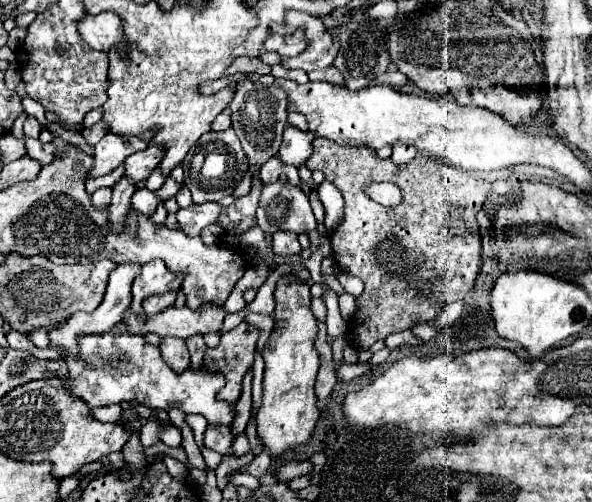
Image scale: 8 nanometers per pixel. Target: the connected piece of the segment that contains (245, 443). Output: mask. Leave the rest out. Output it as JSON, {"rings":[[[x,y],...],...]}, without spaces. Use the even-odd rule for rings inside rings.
{"rings":[[[246,432],[239,435],[233,443],[233,451],[235,457],[241,457],[250,451],[250,444]]]}

